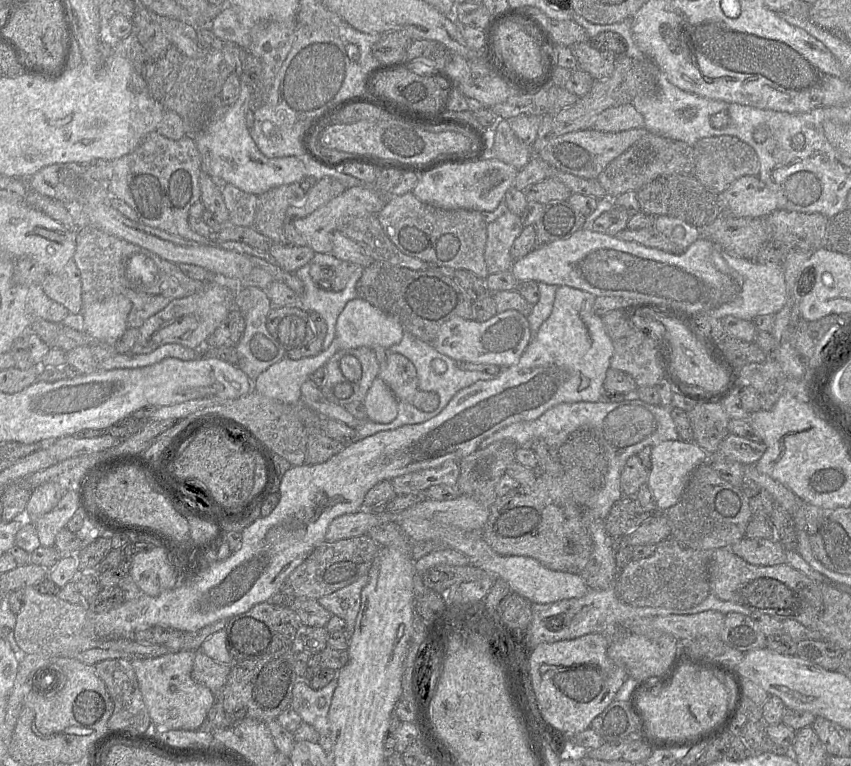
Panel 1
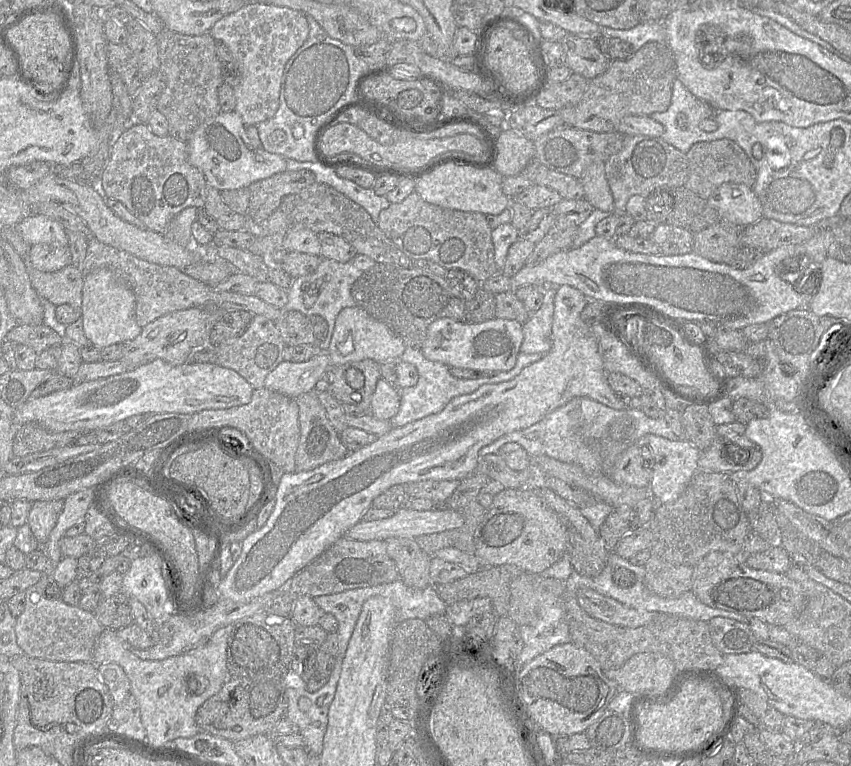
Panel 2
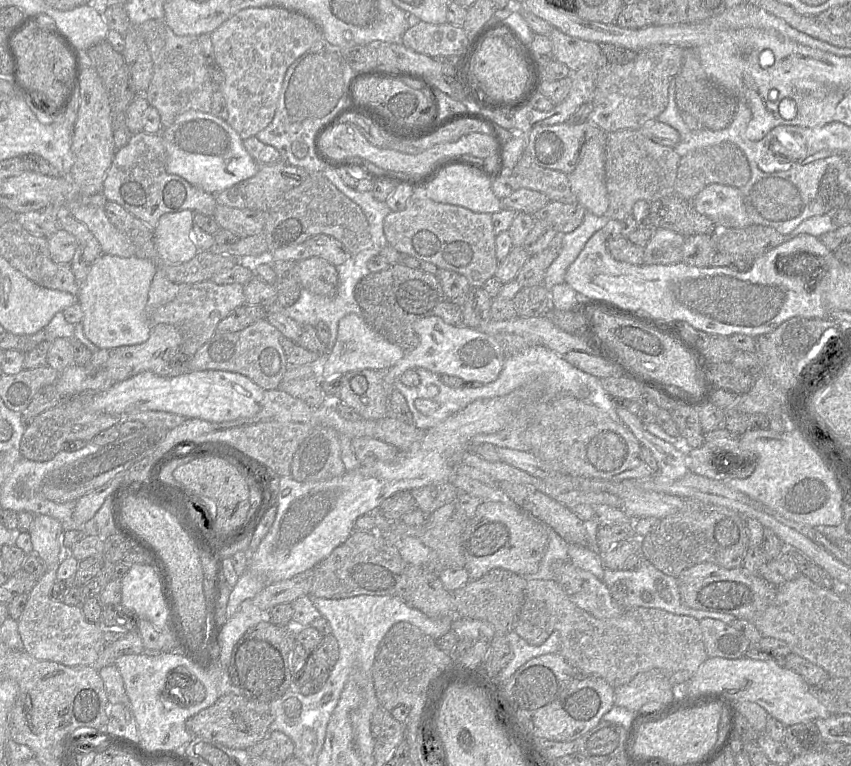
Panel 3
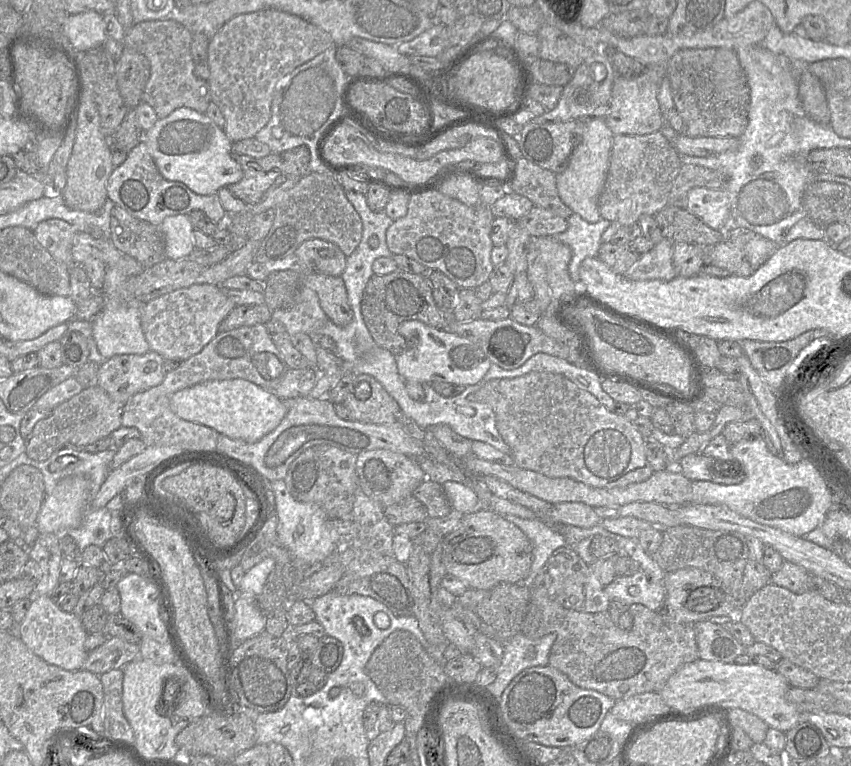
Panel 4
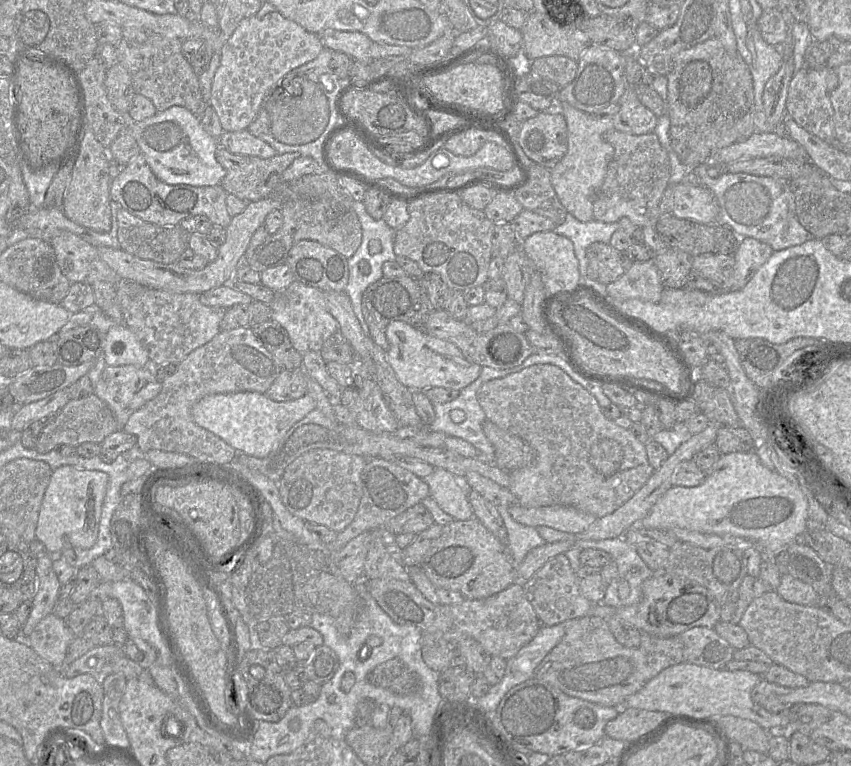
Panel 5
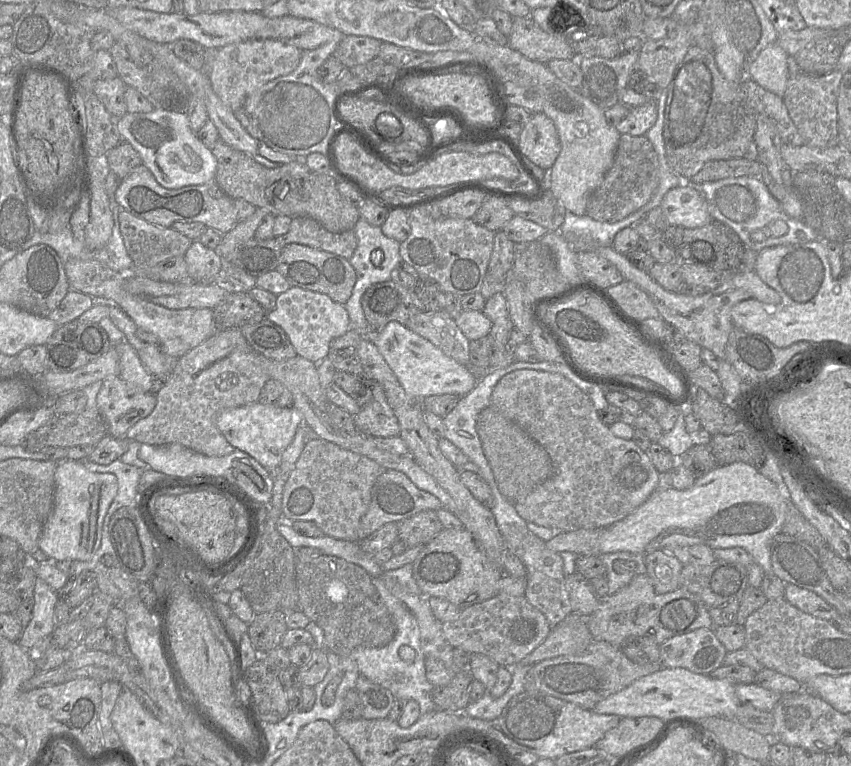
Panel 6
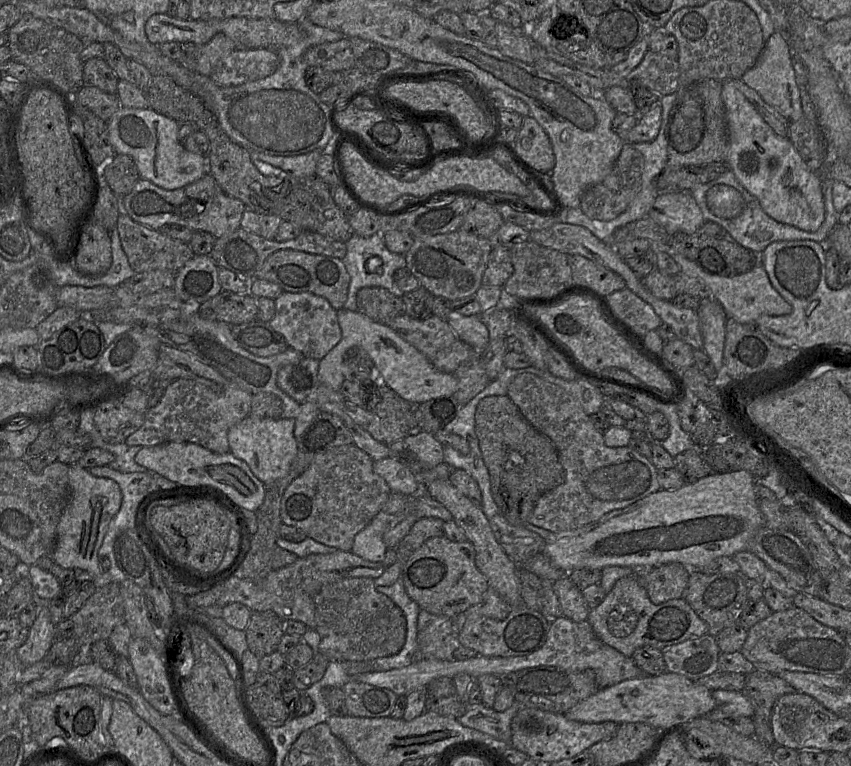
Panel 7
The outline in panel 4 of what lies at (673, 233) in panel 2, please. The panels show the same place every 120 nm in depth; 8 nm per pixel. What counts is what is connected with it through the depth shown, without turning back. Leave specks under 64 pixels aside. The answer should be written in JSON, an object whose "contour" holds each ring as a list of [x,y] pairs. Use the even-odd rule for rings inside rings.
{"contour":[[[663,238],[646,254],[641,256],[624,274],[633,281],[670,281],[676,277],[673,266],[674,243]]]}

